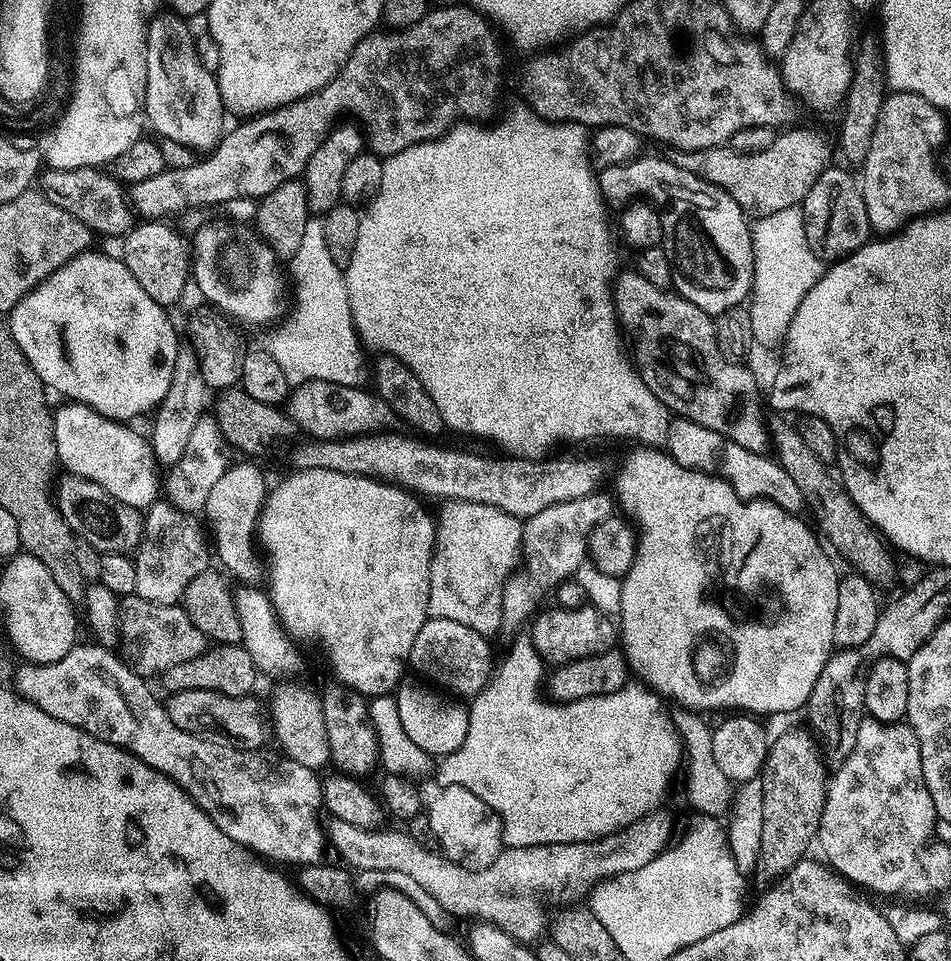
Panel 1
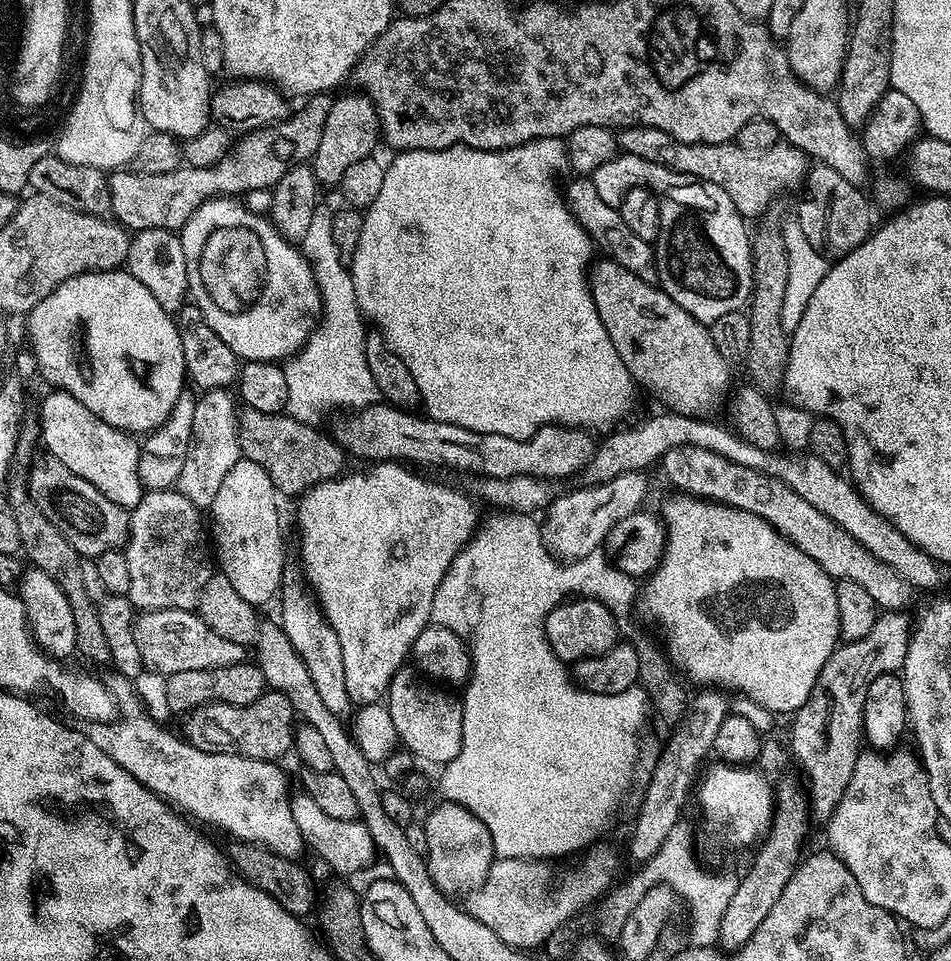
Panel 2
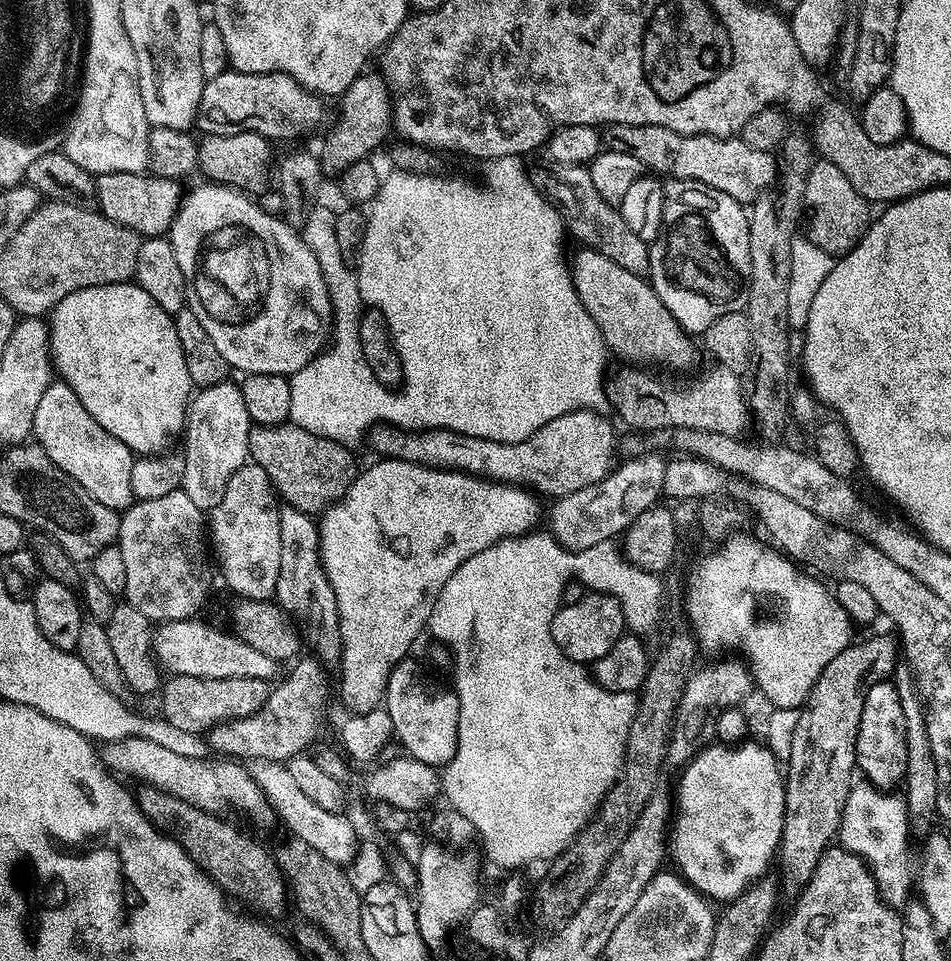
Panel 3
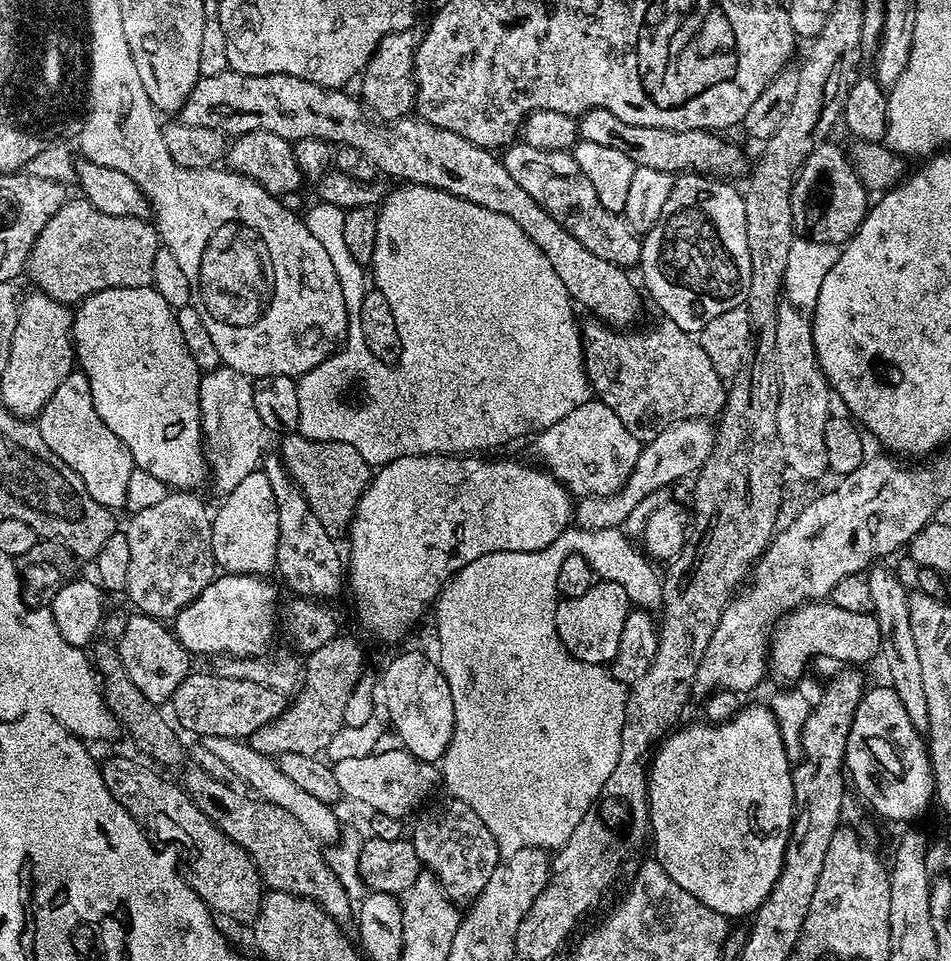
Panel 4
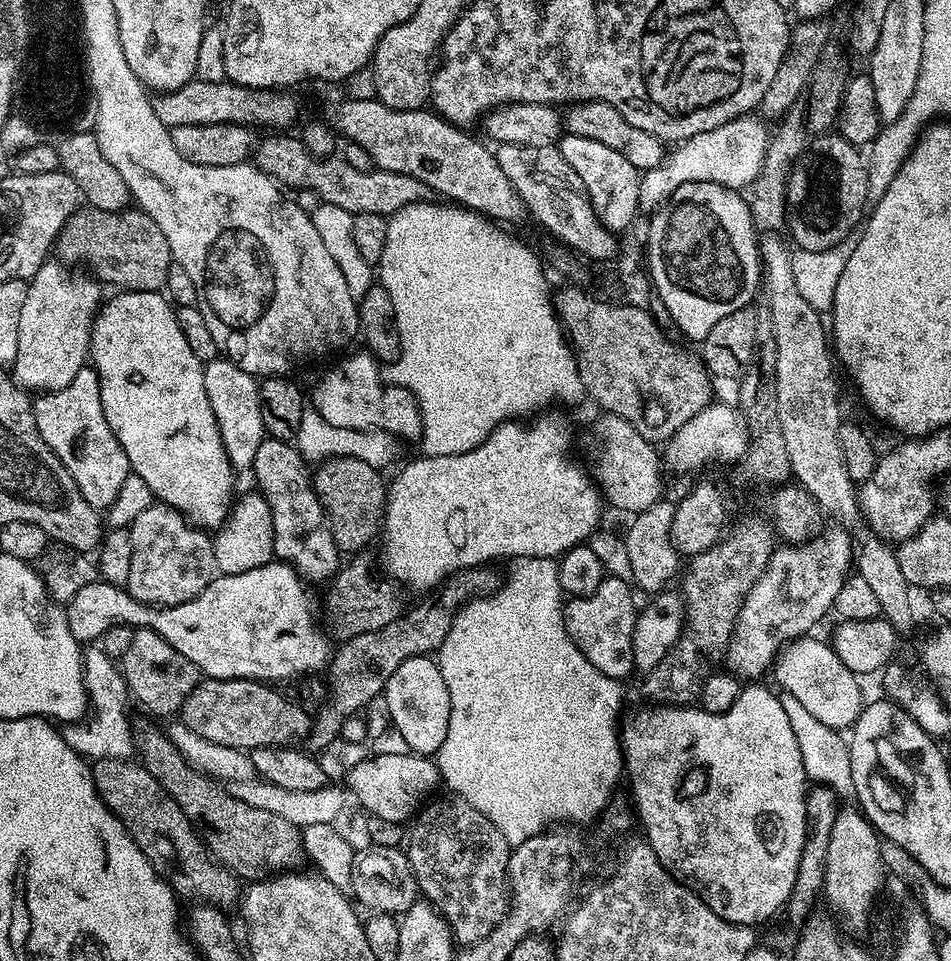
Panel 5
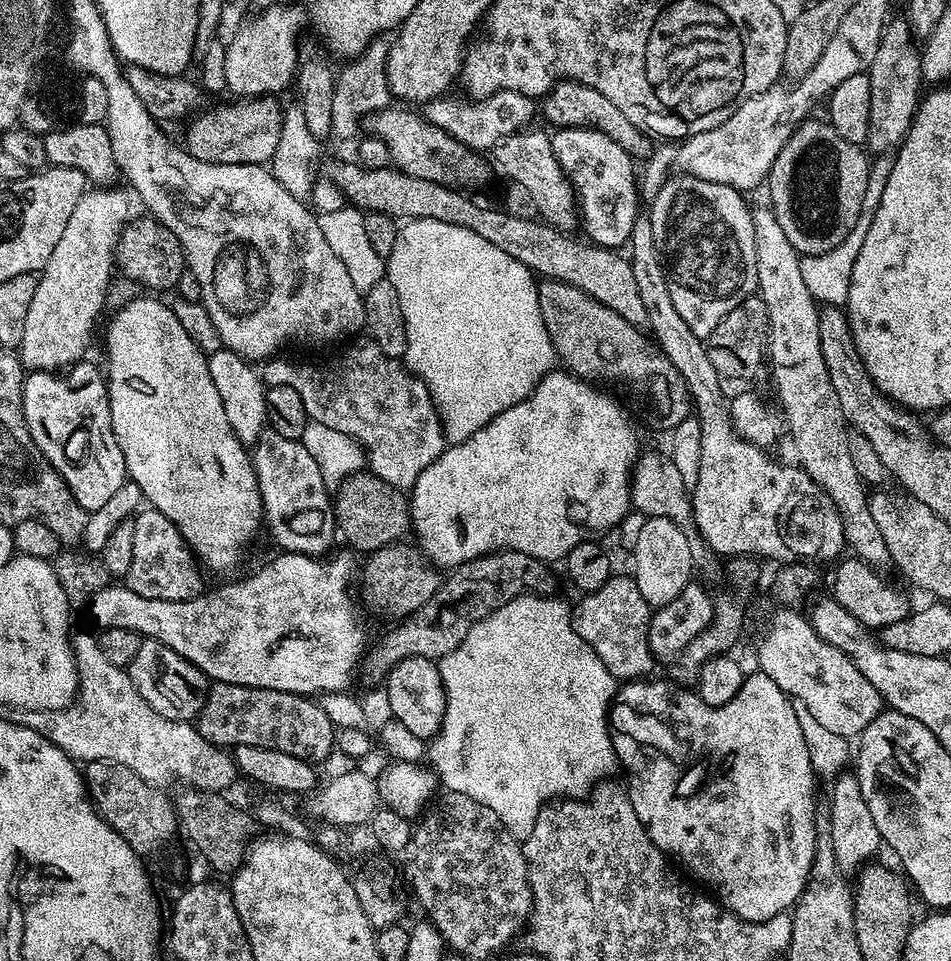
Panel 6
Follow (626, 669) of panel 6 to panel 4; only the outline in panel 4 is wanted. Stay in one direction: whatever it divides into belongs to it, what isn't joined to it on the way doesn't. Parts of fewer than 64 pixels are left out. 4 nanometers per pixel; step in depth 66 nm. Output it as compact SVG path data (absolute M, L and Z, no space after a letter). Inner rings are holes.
M600 580L580 598L561 599L556 606L556 629L562 646L574 658L601 666L611 665L618 654L622 642L622 630L626 627L626 618L630 603L626 590L617 582Z

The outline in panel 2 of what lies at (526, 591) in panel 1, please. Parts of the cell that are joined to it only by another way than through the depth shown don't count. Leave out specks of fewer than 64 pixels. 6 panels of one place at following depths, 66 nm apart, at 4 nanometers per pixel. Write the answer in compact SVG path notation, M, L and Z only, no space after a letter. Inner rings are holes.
M644 472L622 474L610 482L584 484L565 496L557 495L542 516L544 545L561 561L581 560L586 554L597 551L608 537L610 530L622 518L641 511L648 496L648 480Z

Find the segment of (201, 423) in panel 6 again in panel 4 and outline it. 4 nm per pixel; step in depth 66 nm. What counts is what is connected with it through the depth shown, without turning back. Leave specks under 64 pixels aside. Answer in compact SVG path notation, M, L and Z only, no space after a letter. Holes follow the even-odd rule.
M149 286L147 288L107 288L86 297L80 301L72 318L72 343L79 371L83 372L84 377L90 382L90 396L94 402L94 410L98 418L102 418L102 422L106 422L106 426L114 430L114 434L126 446L126 450L130 450L133 465L154 474L154 478L158 478L172 490L196 490L203 480L205 483L206 461L200 434L200 377L202 373L194 362L194 358L190 358L186 350L186 342L182 342L182 330L178 330L176 313L167 304L165 298L162 298L162 294Z

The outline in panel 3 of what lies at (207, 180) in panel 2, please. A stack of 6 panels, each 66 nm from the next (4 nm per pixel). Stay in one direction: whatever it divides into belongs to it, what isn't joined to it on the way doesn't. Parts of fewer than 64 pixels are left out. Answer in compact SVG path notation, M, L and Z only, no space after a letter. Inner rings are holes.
M111 172L96 177L98 211L106 218L134 230L141 238L163 237L169 231L182 203L180 180L142 172Z

